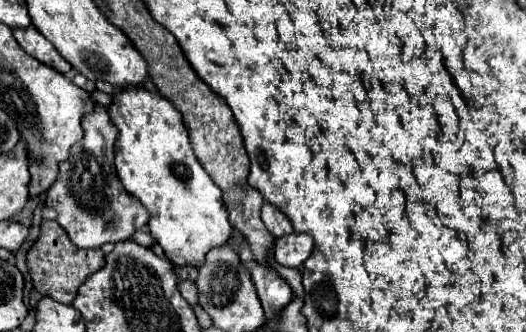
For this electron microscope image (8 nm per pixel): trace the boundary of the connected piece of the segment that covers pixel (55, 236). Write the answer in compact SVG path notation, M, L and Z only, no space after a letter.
M52 219L42 221L40 237L36 239L36 243L30 247L30 251L26 255L26 265L28 265L28 271L30 271L36 291L52 297L64 305L72 303L82 281L88 275L92 275L94 271L98 271L102 267L102 263L104 263L102 249L86 249L84 251L84 249L74 247L74 243L70 243L66 231L62 231L62 227Z

